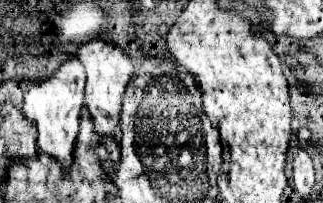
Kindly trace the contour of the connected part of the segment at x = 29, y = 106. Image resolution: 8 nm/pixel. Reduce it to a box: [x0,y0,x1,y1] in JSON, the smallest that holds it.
[24,58,86,166]

